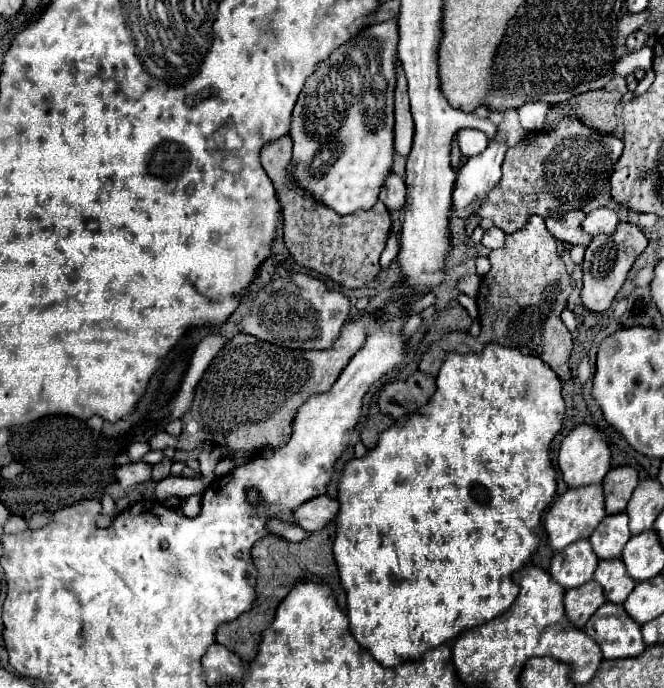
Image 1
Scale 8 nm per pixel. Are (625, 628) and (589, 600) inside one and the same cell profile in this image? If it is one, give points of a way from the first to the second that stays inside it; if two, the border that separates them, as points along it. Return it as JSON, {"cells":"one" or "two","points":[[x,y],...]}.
{"cells":"two","points":[[584,629],[585,624],[587,624],[587,622],[589,621],[589,618],[591,618],[591,616],[600,607],[602,607],[602,605],[606,601]]}

